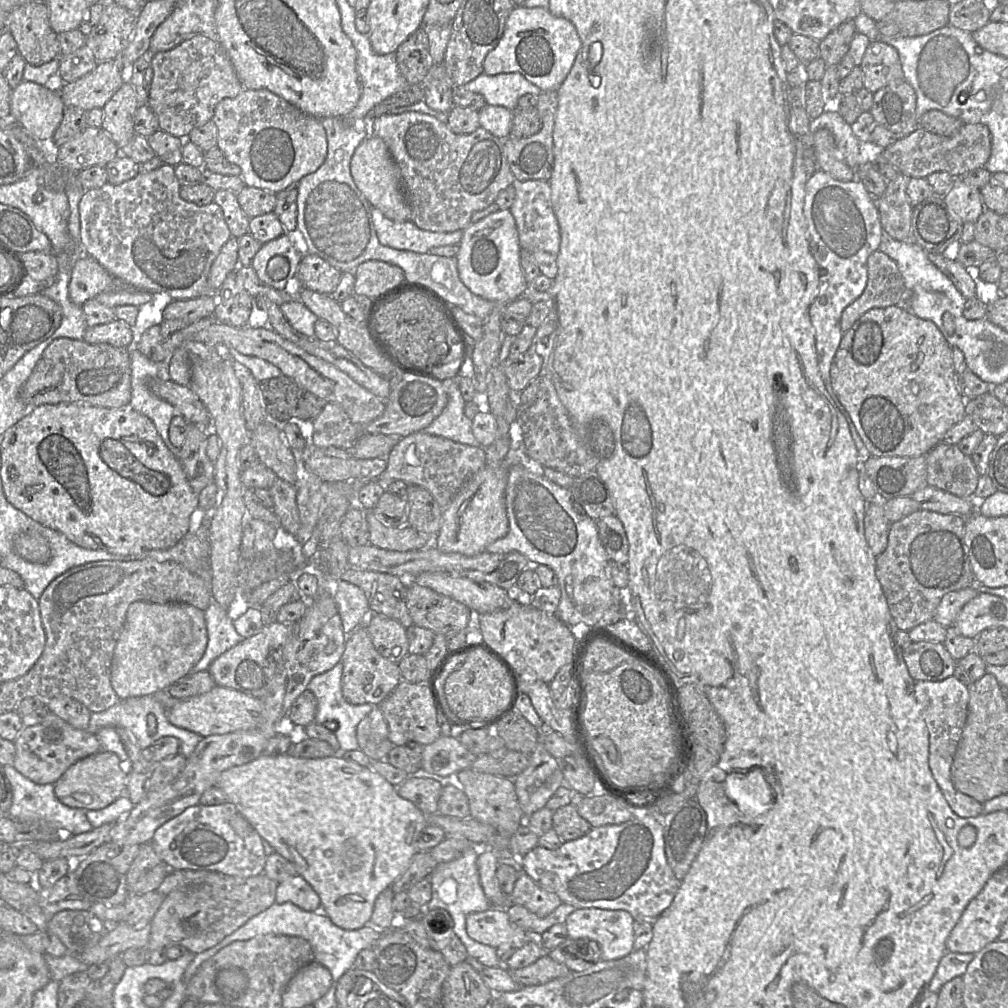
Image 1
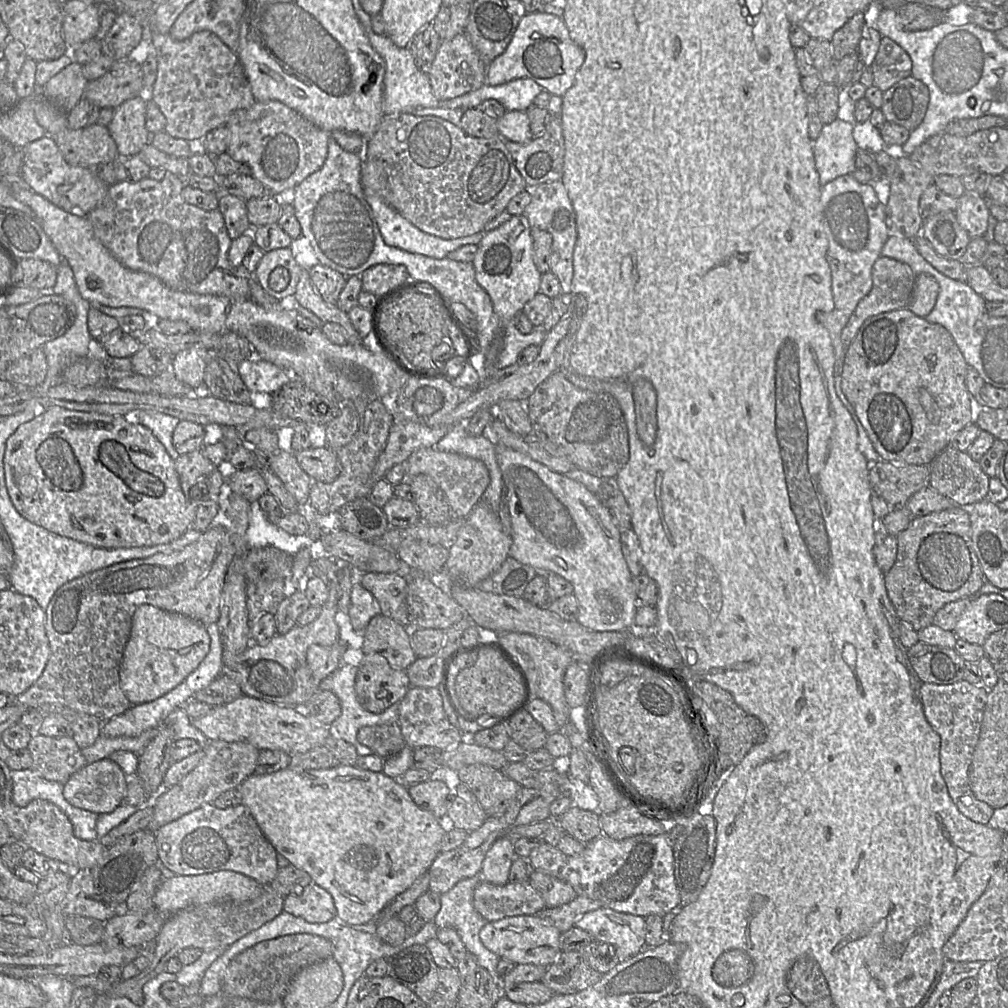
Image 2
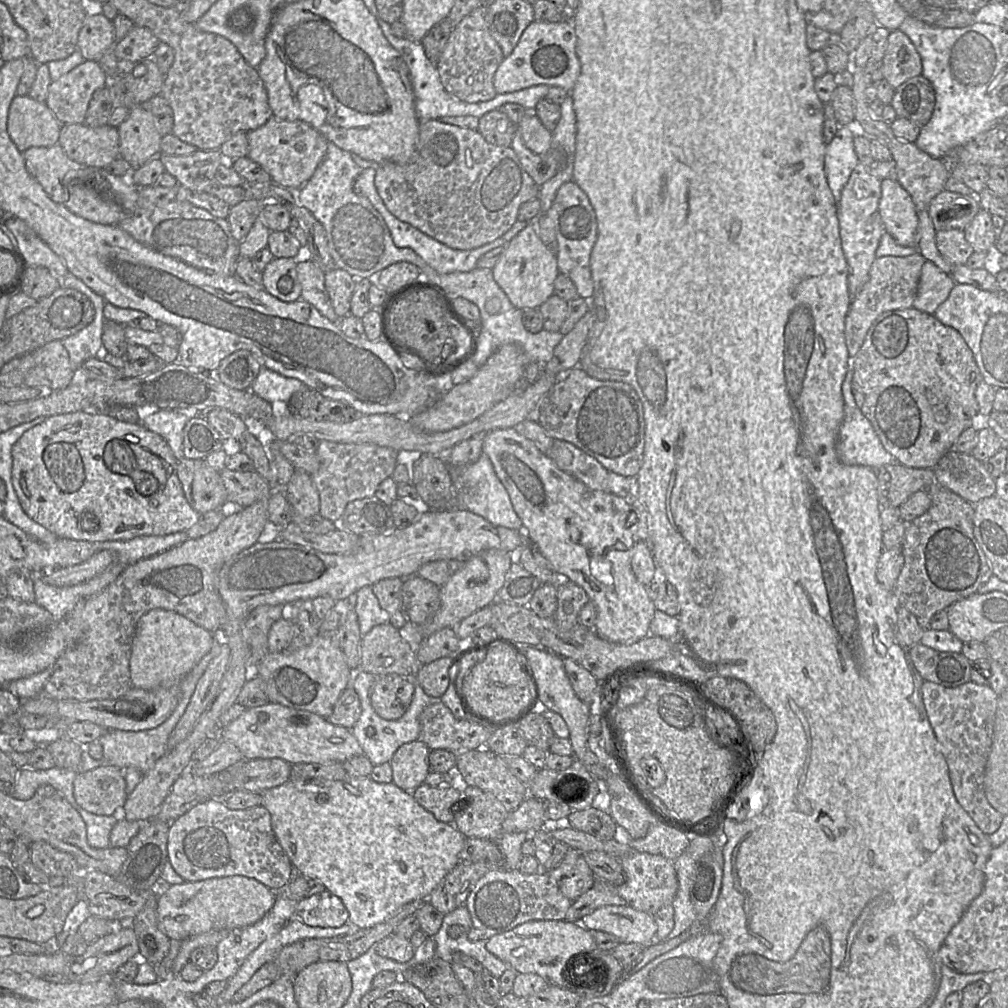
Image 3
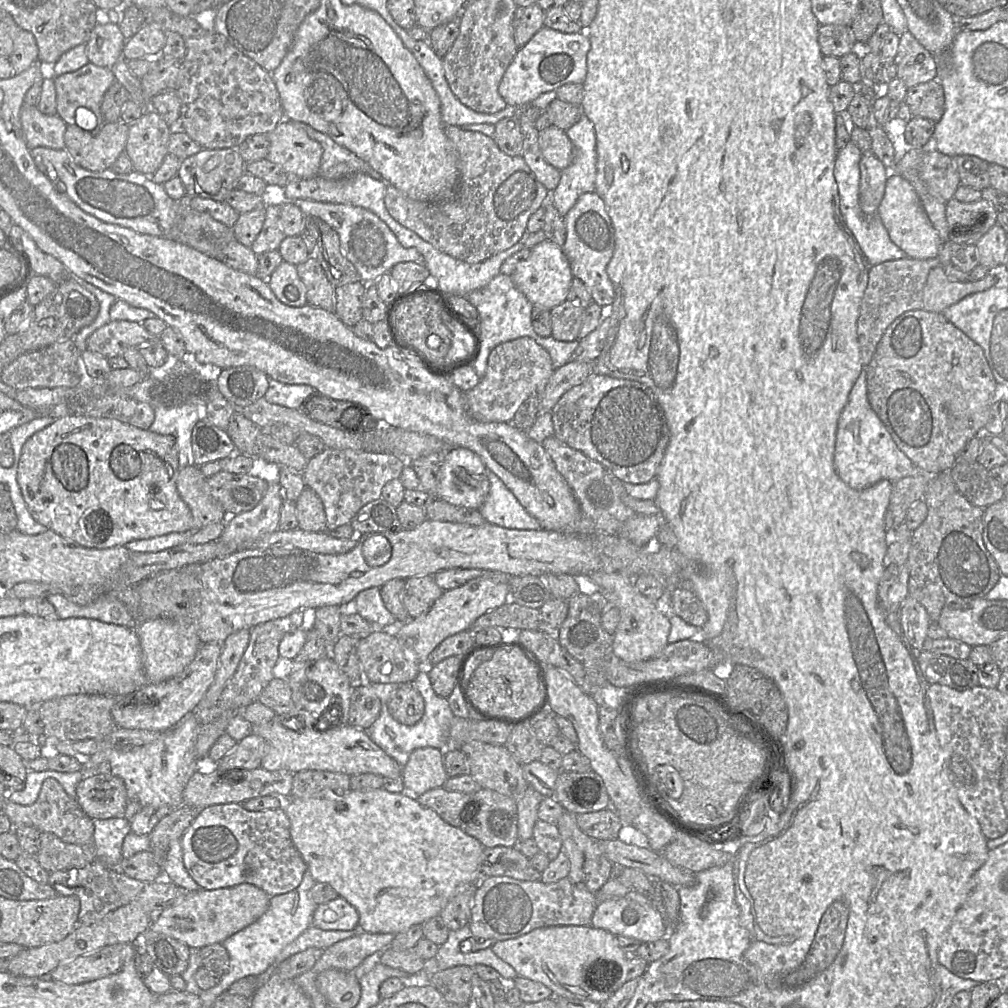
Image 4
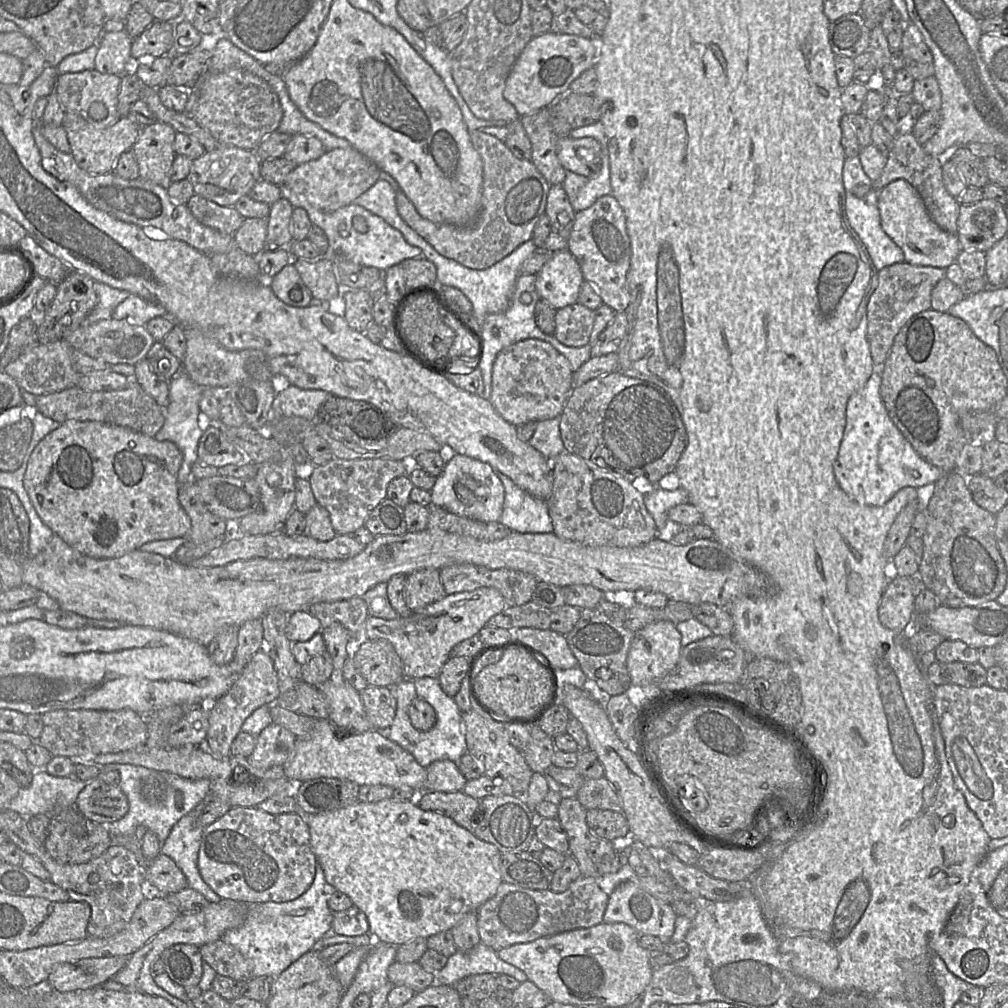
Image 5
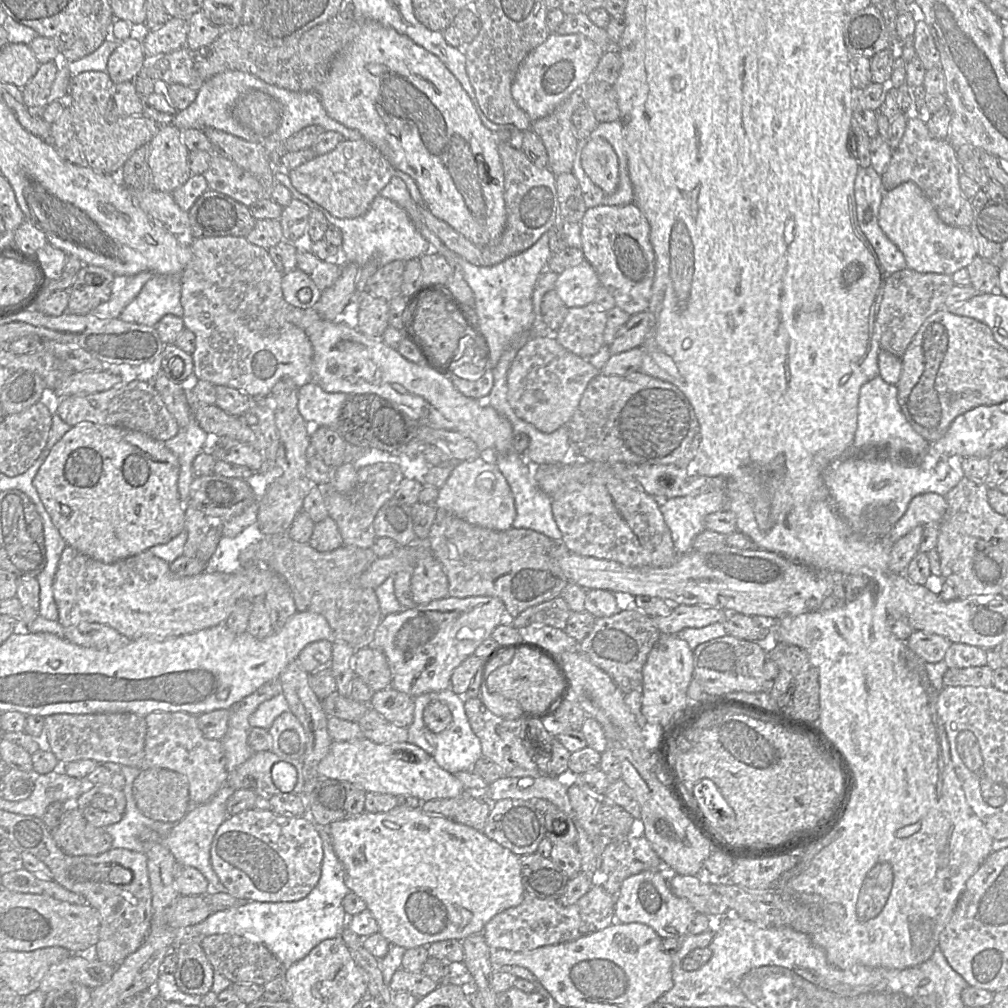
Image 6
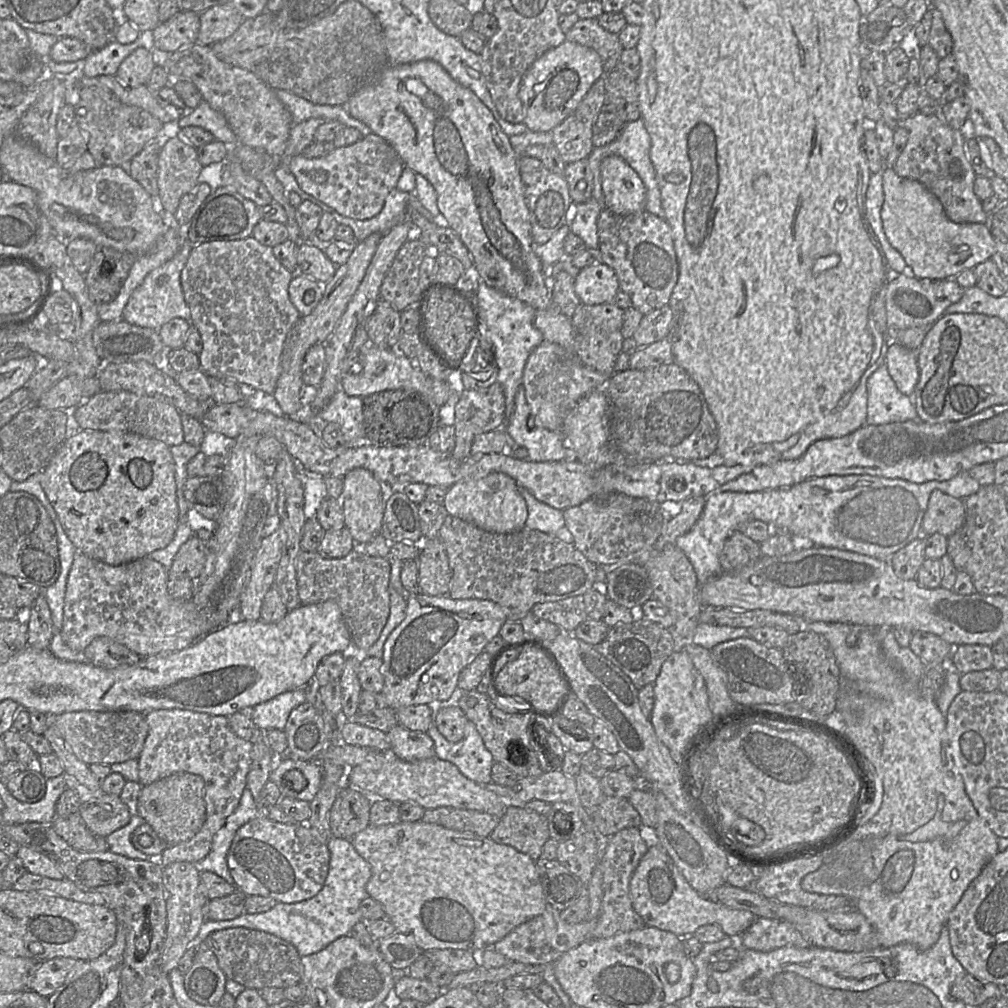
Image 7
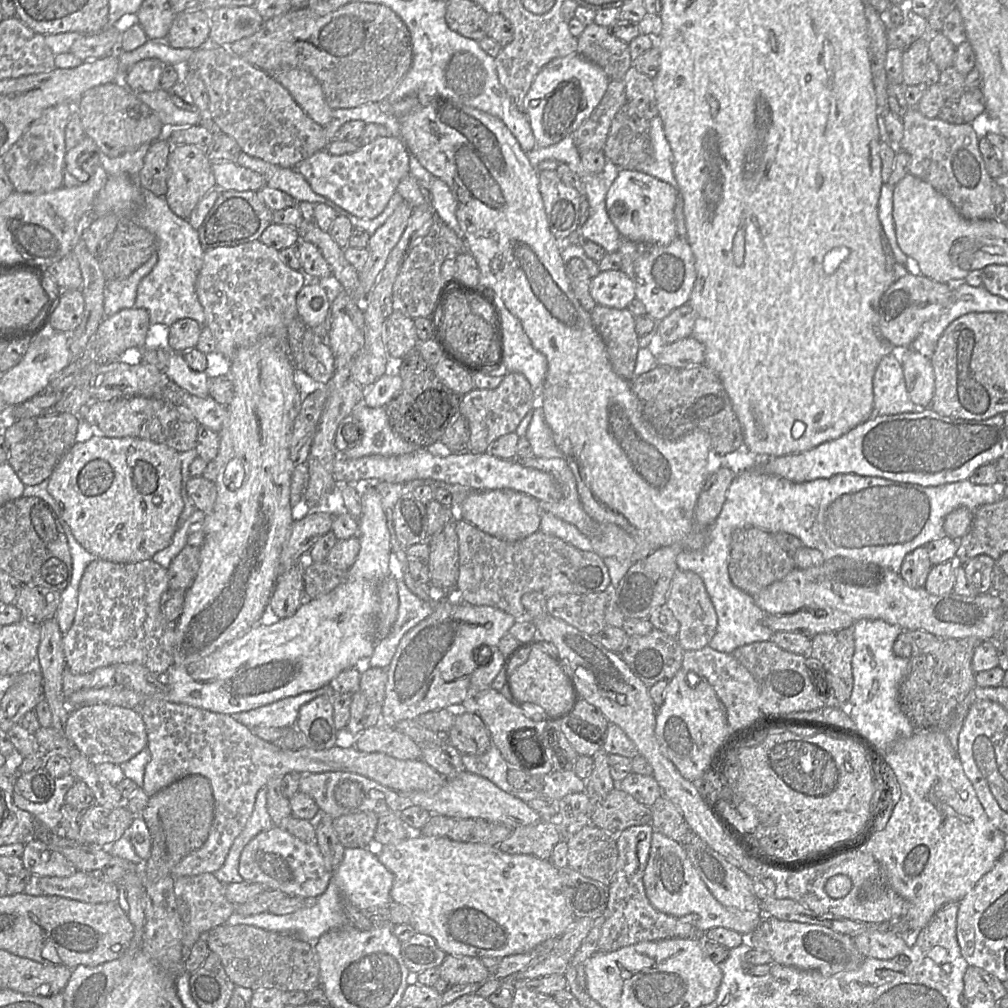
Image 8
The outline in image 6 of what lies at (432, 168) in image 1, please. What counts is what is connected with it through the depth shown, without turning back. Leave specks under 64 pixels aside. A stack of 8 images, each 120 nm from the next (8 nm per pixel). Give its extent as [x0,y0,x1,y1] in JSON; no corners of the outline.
[421,142,560,267]

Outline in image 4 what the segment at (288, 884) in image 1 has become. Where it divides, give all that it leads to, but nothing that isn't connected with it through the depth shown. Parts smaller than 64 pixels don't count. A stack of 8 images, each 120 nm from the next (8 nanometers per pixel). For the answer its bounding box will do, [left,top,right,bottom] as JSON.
[313,898,359,931]

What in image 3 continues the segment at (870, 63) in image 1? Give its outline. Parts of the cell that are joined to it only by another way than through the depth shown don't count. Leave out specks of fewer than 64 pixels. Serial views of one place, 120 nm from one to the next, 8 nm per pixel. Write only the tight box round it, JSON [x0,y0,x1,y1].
[882,30,922,88]

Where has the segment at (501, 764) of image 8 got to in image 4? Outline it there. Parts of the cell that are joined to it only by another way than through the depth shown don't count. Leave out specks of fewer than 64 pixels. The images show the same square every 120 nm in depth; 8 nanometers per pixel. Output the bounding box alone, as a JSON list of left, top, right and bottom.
[366,668,455,767]

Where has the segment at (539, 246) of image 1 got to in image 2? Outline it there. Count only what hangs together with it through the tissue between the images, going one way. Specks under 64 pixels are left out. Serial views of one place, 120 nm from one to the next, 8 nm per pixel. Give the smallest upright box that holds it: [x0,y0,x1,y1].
[522,180,577,294]

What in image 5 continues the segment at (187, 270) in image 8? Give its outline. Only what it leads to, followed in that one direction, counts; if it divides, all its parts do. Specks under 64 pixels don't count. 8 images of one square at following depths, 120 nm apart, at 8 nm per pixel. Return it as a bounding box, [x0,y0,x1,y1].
[112,294,168,326]

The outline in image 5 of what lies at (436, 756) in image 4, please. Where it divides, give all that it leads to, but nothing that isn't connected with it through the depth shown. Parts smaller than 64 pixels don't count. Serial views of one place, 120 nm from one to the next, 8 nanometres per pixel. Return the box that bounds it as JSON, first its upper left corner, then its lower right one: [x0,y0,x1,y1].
[426,760,467,792]

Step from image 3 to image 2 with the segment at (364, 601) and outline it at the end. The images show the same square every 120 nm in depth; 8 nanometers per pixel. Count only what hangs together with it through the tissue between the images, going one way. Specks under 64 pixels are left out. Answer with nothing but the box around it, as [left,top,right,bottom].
[348,582,381,634]

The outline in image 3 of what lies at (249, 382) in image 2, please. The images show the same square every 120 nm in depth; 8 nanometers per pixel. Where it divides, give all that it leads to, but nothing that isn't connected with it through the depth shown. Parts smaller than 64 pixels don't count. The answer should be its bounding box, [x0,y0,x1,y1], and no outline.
[251,367,304,417]

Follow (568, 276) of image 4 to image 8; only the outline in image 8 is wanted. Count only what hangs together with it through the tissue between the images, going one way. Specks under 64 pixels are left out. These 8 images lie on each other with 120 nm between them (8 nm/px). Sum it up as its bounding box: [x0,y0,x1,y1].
[590,270,636,309]

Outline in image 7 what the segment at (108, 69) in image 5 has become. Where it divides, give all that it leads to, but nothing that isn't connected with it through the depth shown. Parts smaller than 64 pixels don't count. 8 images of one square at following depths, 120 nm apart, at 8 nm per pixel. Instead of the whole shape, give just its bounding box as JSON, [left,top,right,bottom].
[115,47,155,87]

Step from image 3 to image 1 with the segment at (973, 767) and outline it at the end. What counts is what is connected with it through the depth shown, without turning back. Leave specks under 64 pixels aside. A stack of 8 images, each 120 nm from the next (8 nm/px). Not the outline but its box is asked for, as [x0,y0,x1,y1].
[914,676,983,818]

